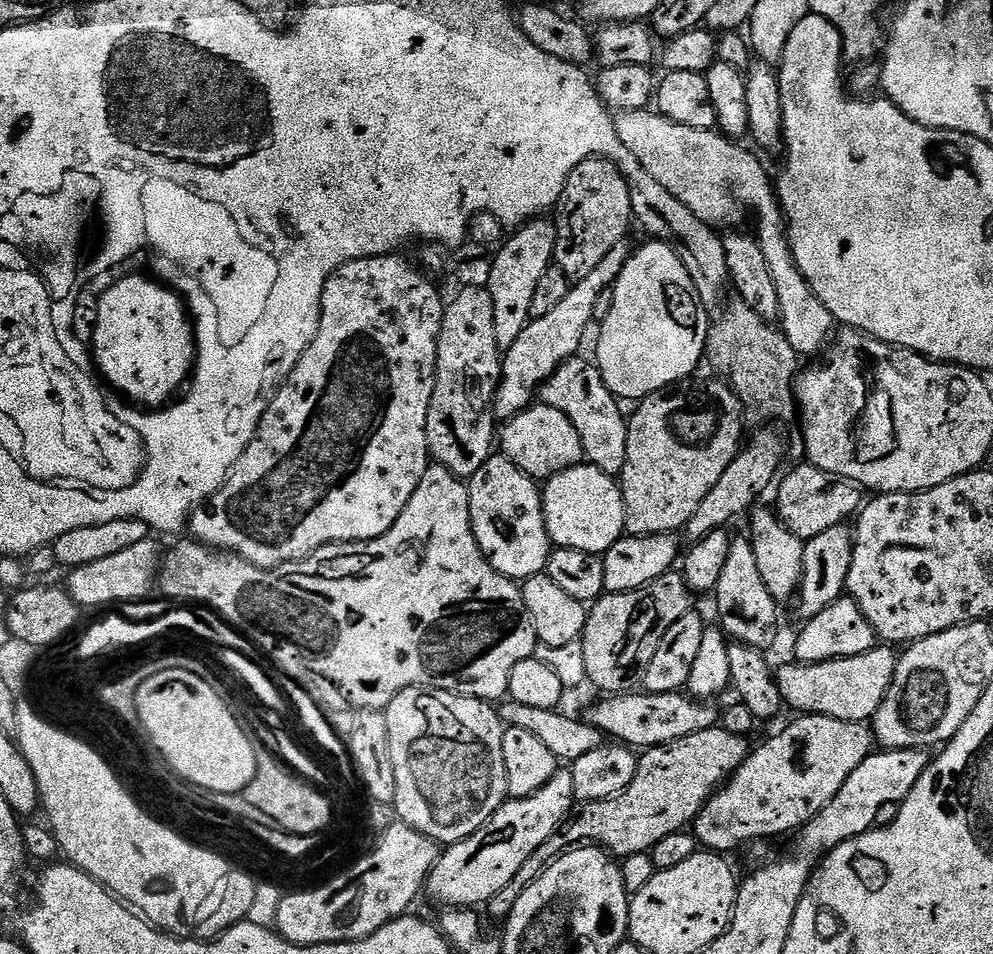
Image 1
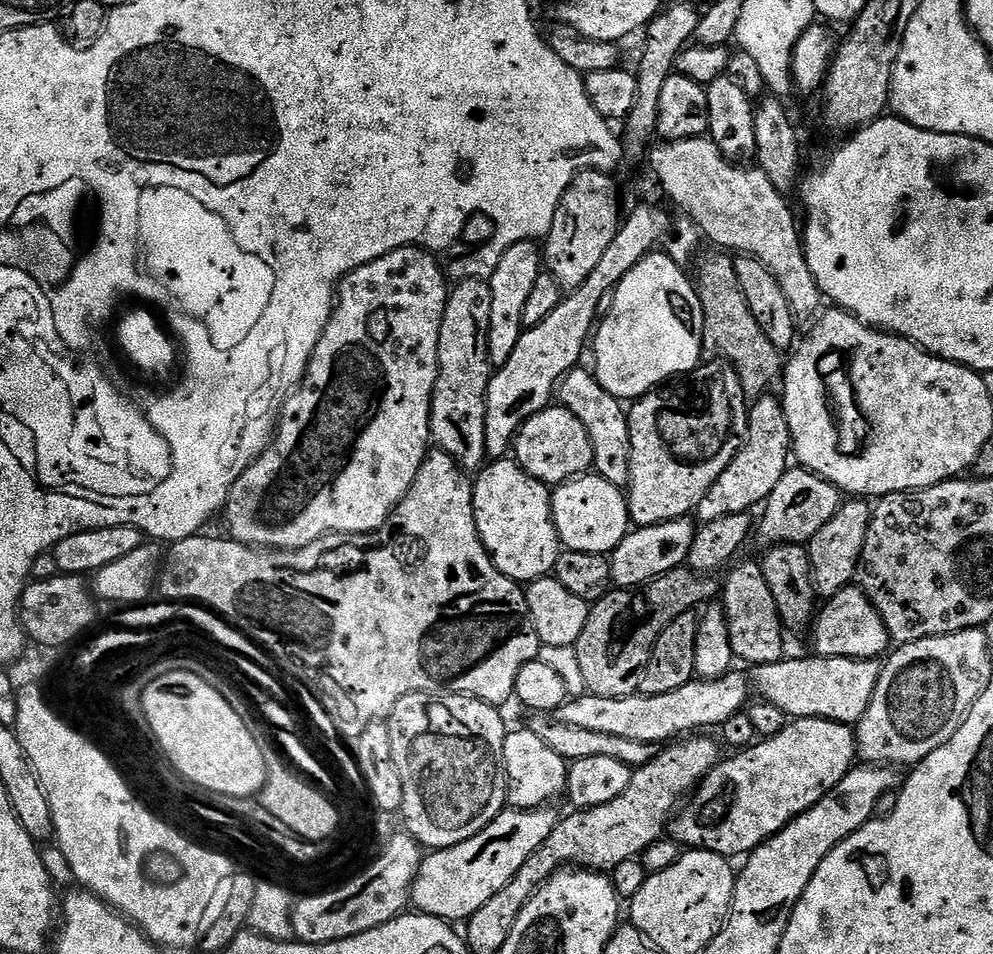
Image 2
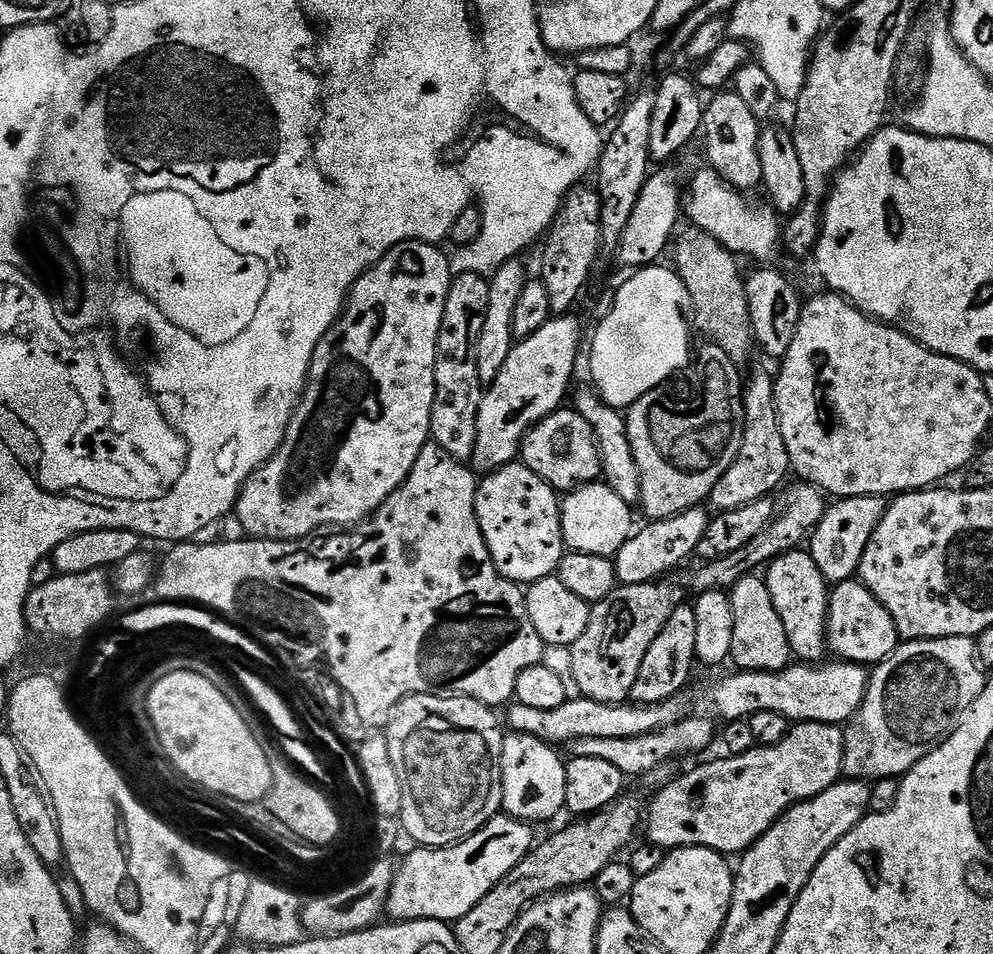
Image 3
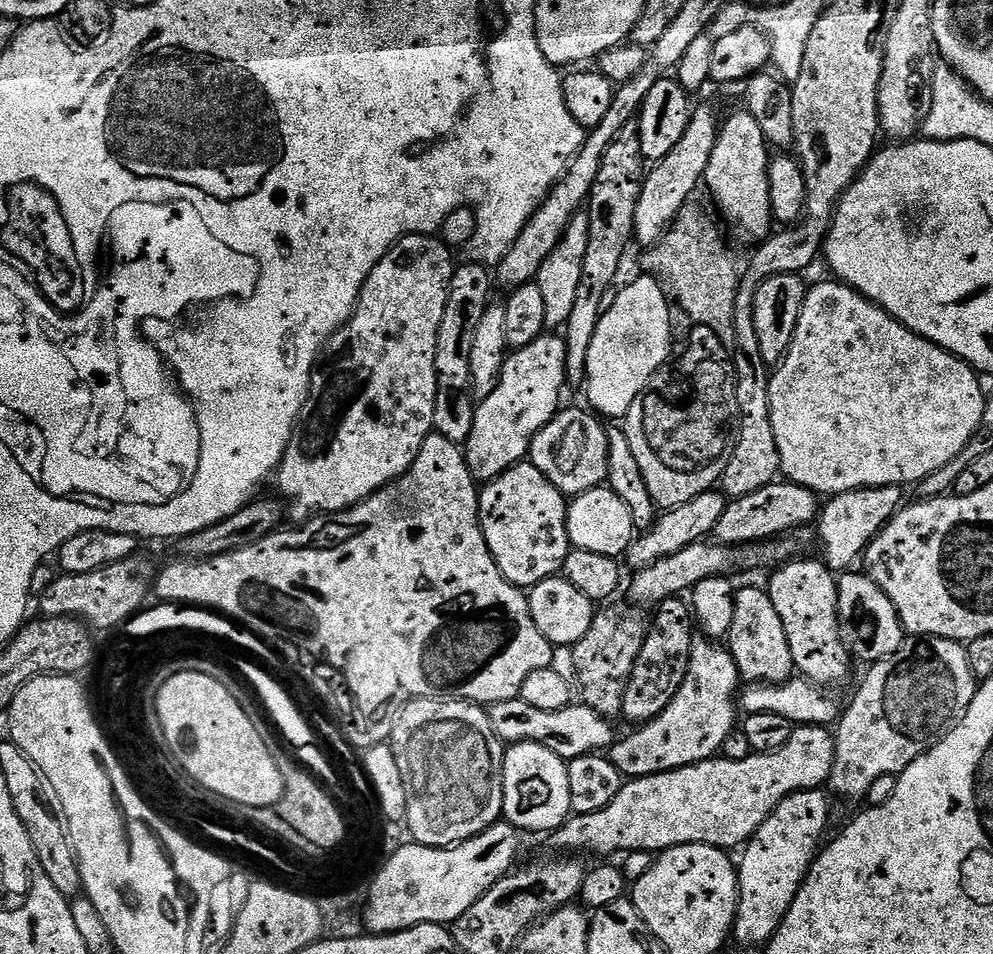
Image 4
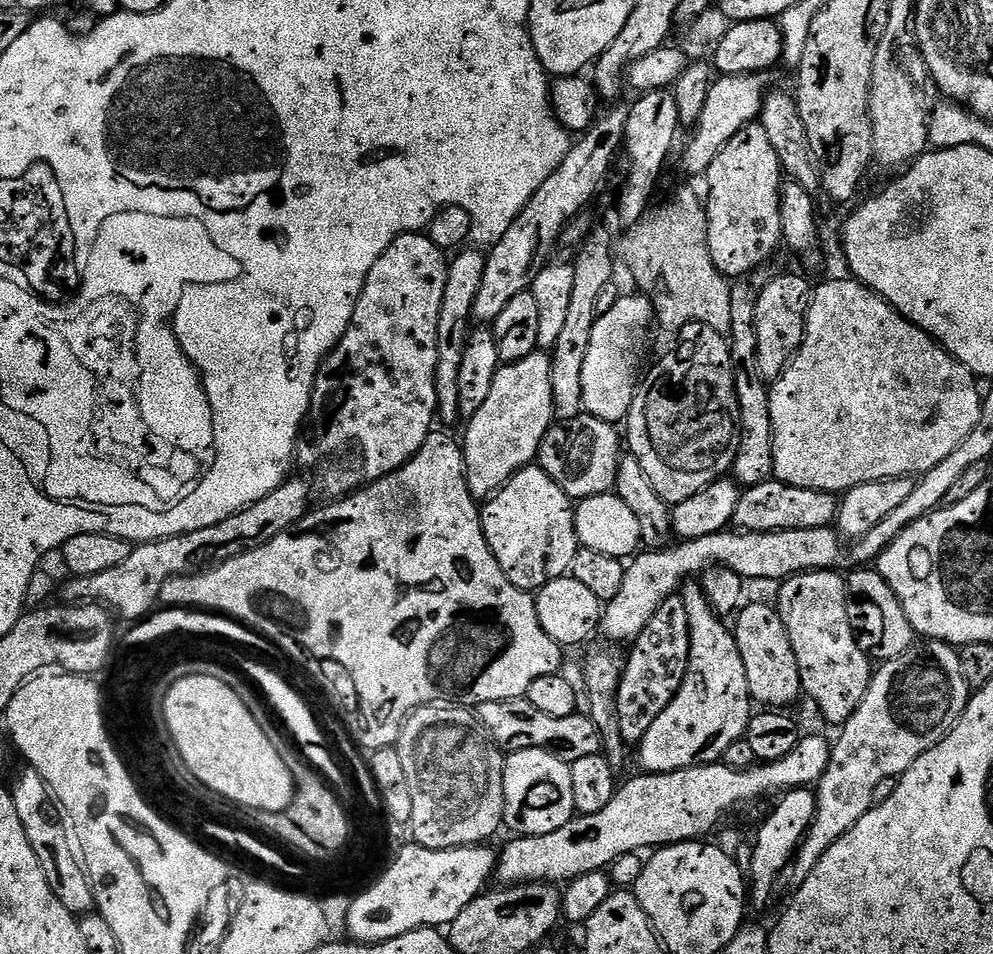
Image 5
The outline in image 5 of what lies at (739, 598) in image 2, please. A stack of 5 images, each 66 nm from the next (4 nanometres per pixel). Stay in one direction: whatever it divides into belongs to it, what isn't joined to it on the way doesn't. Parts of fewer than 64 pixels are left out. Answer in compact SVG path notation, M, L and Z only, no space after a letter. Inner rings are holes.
M748 602L739 609L735 620L738 654L742 654L742 663L746 665L746 682L750 686L753 701L768 710L787 709L787 704L801 699L802 689L798 658L794 658L794 646L790 646L790 634L779 611L773 605L771 608L768 604Z

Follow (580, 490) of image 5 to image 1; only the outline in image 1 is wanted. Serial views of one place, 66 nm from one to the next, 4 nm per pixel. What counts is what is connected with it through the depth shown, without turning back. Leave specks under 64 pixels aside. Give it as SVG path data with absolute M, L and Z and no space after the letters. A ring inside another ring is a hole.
M539 402L533 403L525 412L518 413L499 429L498 448L503 456L514 462L514 466L518 466L518 470L537 482L546 482L559 472L585 463L582 438L578 438L574 422L570 422L562 410L554 410Z

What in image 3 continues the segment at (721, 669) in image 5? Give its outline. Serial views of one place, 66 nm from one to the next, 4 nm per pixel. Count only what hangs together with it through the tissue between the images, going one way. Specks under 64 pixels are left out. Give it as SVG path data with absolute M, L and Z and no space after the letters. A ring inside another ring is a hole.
M693 714L686 720L679 720L676 724L634 738L578 738L567 745L566 752L569 757L603 758L613 766L618 766L626 778L647 777L656 768L663 768L672 762L668 760L688 756L691 752L706 751L712 744L712 724L711 719Z

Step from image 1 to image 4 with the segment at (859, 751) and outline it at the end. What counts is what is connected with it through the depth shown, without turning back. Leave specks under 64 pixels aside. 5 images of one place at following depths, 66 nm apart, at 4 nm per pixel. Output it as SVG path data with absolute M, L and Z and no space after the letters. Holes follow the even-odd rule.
M805 725L800 726L793 731L790 742L786 742L786 746L782 746L773 752L757 752L741 760L726 760L723 758L713 758L703 760L697 764L691 764L685 768L675 768L669 772L656 772L653 776L638 776L629 779L618 790L618 794L614 798L614 802L610 802L610 806L606 806L602 810L598 810L594 814L586 814L585 816L573 815L565 820L561 828L557 828L551 833L550 840L557 848L560 854L580 854L576 852L589 852L592 856L600 856L596 858L608 858L611 852L620 852L619 854L627 854L629 852L650 852L659 854L665 852L667 848L674 846L682 846L683 844L709 844L715 848L723 848L725 850L739 849L748 843L752 836L758 830L758 826L762 826L762 822L766 822L766 818L770 818L770 814L778 806L778 802L782 802L782 798L786 798L795 792L805 792L812 788L823 787L831 777L833 763L836 760L836 742L833 733L823 725Z

